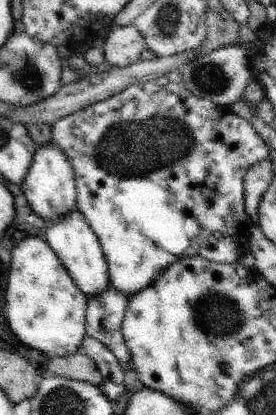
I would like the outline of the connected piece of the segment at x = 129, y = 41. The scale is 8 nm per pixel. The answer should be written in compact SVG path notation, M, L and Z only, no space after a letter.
M133 24L115 27L105 36L104 58L112 67L125 67L137 62L146 43Z

